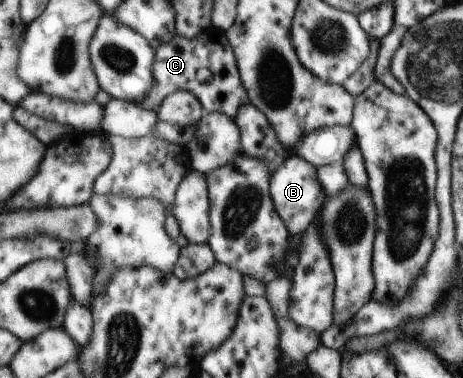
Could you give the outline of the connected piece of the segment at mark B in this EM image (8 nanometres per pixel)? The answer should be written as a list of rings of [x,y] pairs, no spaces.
[[[289,155],[286,161],[272,173],[269,189],[274,211],[280,215],[291,235],[304,234],[314,223],[327,199],[318,181],[317,168],[294,155]]]

